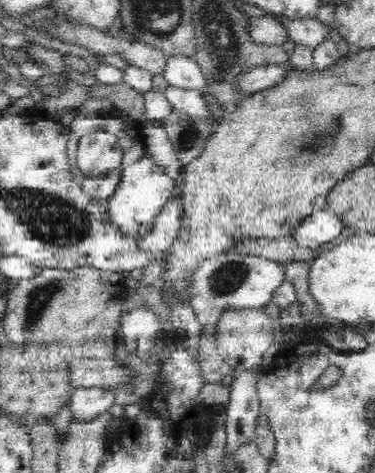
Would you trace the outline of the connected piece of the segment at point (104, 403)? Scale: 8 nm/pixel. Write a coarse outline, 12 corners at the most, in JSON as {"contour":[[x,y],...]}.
{"contour":[[79,387],[69,406],[73,418],[90,422],[115,404],[114,393]]}

